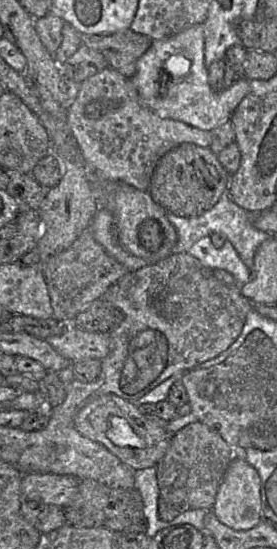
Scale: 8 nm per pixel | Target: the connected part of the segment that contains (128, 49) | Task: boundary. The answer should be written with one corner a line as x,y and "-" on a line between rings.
130,29
108,35
82,37
82,44
100,52
108,67
130,79
136,73
137,61
149,49
152,41

